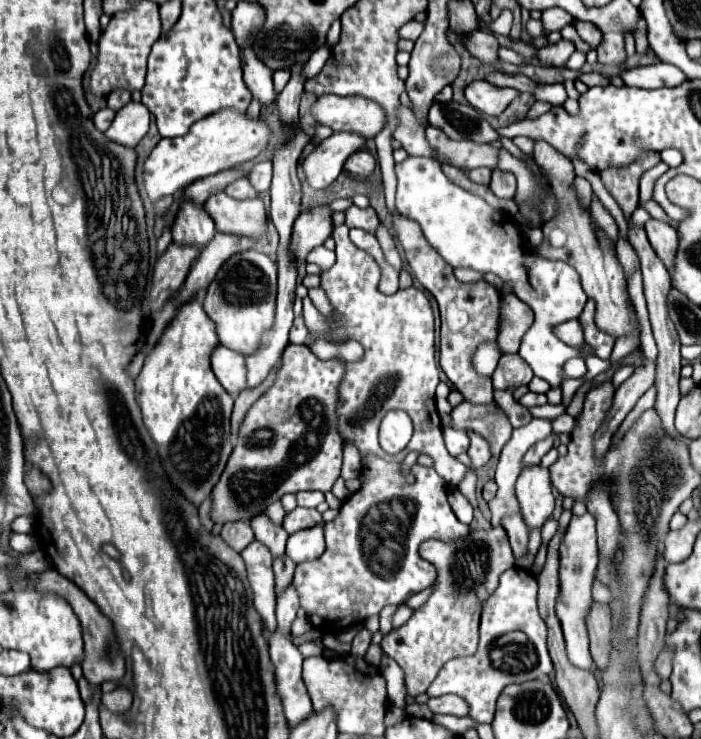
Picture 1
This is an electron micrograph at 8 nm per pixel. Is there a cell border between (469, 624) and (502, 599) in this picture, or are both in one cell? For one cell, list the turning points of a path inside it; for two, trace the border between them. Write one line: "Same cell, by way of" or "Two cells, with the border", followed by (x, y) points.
Two cells, with the border (452, 660), (458, 657), (471, 657), (477, 651), (480, 638), (480, 619), (484, 603), (495, 593), (501, 574), (516, 567)

